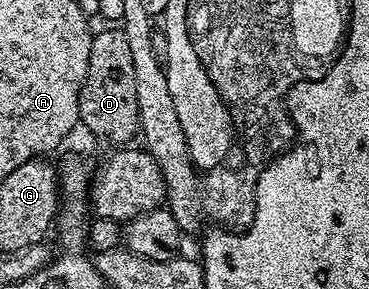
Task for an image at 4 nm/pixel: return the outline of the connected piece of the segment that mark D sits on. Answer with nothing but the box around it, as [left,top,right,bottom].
[79,31,139,145]

